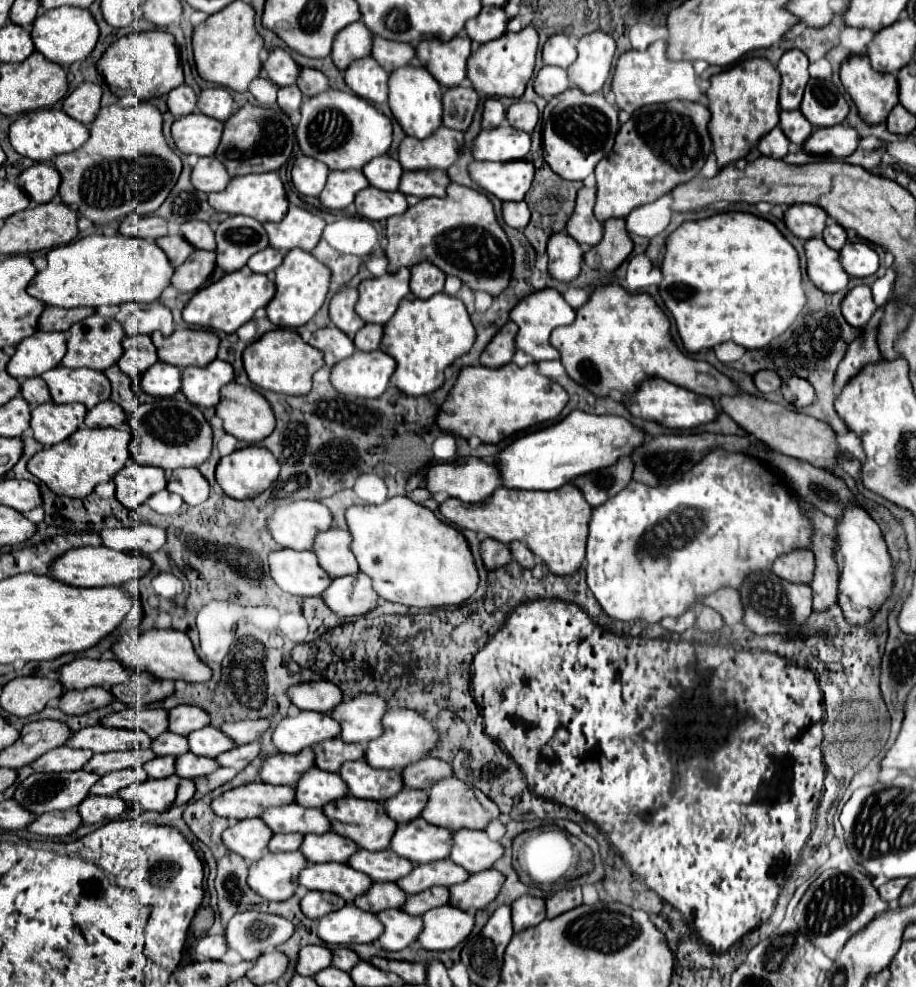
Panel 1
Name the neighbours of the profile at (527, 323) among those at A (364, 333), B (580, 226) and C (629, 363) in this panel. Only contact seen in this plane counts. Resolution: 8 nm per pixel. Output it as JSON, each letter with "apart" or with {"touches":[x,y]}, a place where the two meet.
{"A":"apart","B":"apart","C":{"touches":[558,327]}}

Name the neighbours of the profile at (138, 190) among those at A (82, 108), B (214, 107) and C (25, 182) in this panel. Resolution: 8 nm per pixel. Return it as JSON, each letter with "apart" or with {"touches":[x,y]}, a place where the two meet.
{"A":{"touches":[95,117]},"B":"apart","C":{"touches":[59,175]}}

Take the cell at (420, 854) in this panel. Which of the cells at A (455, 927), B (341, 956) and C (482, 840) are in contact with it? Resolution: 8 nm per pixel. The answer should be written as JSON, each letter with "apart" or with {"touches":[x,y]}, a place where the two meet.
{"A":"apart","B":"apart","C":{"touches":[452,845]}}

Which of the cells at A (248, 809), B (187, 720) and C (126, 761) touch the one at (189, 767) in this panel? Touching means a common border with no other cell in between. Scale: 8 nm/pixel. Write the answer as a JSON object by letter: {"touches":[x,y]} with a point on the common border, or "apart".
{"A":"apart","B":"apart","C":"apart"}

